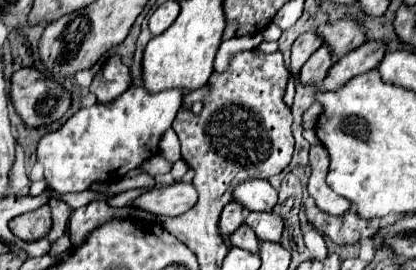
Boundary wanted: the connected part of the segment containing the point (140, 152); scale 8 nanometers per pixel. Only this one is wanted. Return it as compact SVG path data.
M131 87L107 105L95 103L89 109L79 109L57 131L43 135L37 145L37 161L45 167L47 185L65 194L84 191L95 182L119 180L157 153L159 139L171 127L179 109L181 91L151 95L143 87Z

